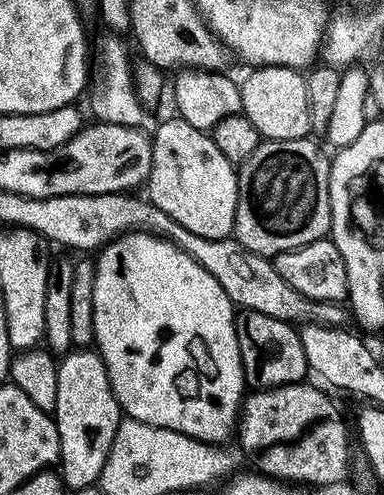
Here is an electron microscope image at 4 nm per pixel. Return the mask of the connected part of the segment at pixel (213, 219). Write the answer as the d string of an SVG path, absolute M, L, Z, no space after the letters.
M179 115L155 126L152 133L152 169L146 182L147 198L189 232L208 240L233 234L238 208L238 174L235 164L214 143L211 134L196 129Z

